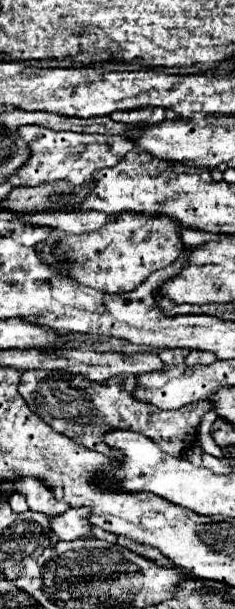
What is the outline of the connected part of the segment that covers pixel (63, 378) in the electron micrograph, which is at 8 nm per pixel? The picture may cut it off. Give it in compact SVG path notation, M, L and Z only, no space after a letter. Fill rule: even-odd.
M25 371L21 373L19 393L29 405L29 409L39 415L53 431L67 435L75 443L99 451L107 457L121 455L115 449L109 449L103 443L103 435L113 429L137 431L157 443L165 453L173 457L181 457L185 447L197 437L199 419L203 413L211 411L213 405L207 401L189 403L175 411L157 409L151 403L141 403L133 397L135 383L129 375L115 375L105 383L93 383L83 379L83 375L69 375L59 371Z

